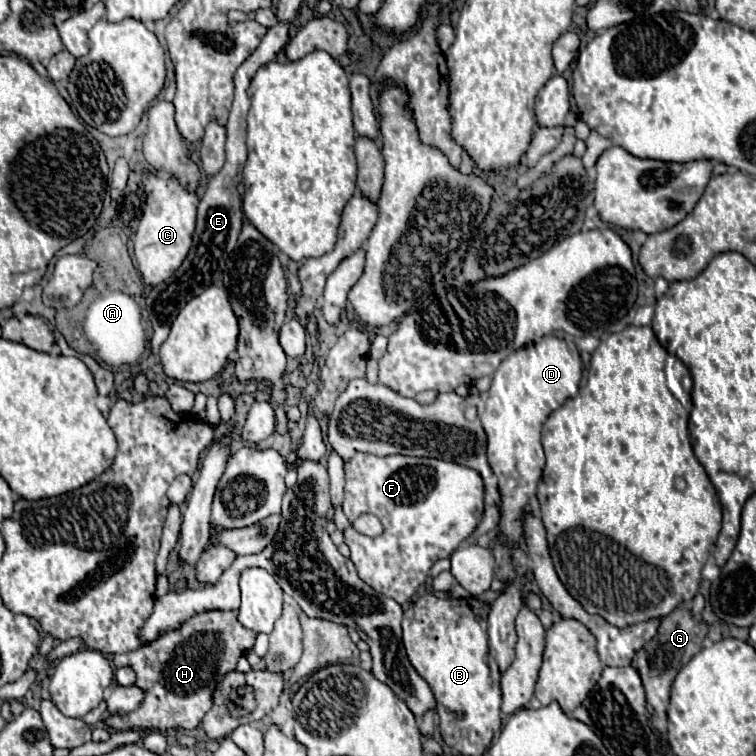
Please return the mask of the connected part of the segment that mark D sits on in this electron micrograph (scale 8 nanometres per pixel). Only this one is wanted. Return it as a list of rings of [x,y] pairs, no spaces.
[[[544,336],[536,344],[522,346],[520,350],[514,350],[510,358],[506,358],[500,368],[494,372],[492,386],[488,390],[486,400],[486,412],[482,418],[486,436],[488,436],[488,462],[494,474],[498,476],[498,486],[502,492],[502,522],[500,522],[500,534],[504,534],[510,542],[518,546],[522,538],[520,518],[524,512],[530,512],[530,498],[536,494],[536,484],[542,476],[544,468],[544,450],[540,444],[540,430],[546,418],[558,410],[568,398],[578,394],[578,384],[582,378],[582,360],[576,348],[570,348],[570,344],[556,336]]]

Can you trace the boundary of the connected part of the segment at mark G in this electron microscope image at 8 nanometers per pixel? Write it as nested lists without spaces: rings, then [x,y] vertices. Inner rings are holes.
[[[678,606],[672,614],[662,618],[656,636],[648,644],[644,644],[644,648],[634,658],[634,668],[640,672],[640,678],[642,678],[642,684],[646,690],[646,706],[650,712],[652,726],[660,734],[660,750],[662,752],[668,750],[668,744],[666,744],[666,708],[668,708],[672,680],[678,674],[678,670],[696,652],[700,652],[702,640],[706,638],[706,634],[708,634],[708,626],[704,622],[696,622],[692,618],[692,614],[688,610],[684,610],[684,606]]]

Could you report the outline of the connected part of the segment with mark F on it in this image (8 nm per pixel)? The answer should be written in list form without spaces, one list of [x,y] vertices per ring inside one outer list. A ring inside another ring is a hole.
[[[358,452],[344,462],[344,472],[344,514],[350,522],[344,530],[344,542],[350,548],[350,560],[370,588],[398,604],[416,594],[430,566],[440,558],[448,558],[478,528],[484,516],[482,476],[456,462],[400,454],[380,458]],[[360,514],[378,516],[384,532],[376,538],[358,534],[352,522]]]

